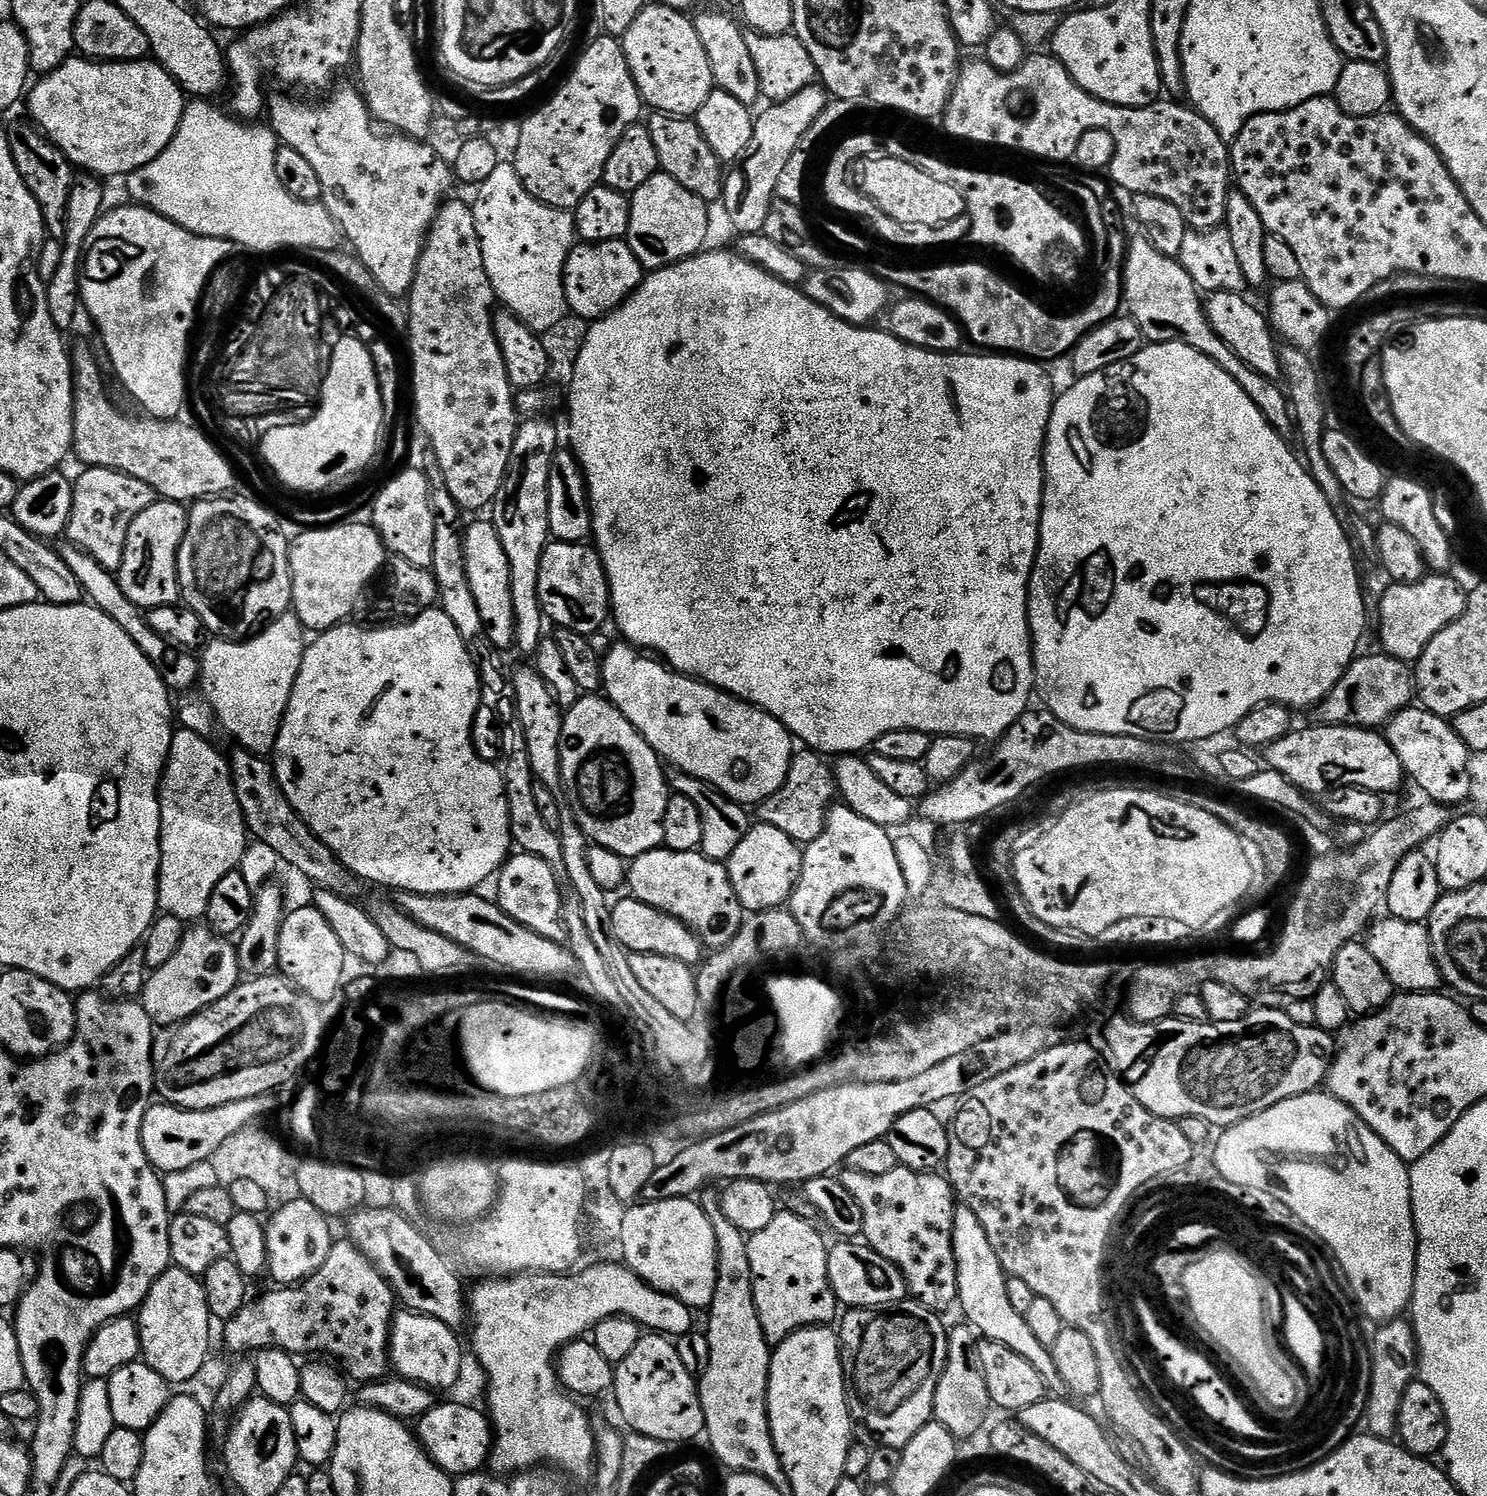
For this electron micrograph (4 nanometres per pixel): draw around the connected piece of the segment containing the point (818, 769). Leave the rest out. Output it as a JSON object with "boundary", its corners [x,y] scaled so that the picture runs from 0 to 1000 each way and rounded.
{"boundary":[[[545,501],[538,502],[533,506],[529,523],[526,523],[523,529],[518,531],[518,533],[515,533],[510,538],[510,548],[512,551],[523,552],[526,557],[531,557],[531,560],[536,564],[543,566],[547,563],[547,560],[550,560],[550,557],[554,554],[554,547],[557,546],[564,530],[562,517],[557,509],[552,503]]]}

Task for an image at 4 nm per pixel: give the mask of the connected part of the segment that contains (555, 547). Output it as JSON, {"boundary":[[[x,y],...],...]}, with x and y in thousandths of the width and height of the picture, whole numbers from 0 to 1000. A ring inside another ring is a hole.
{"boundary":[[[376,362],[369,363],[369,367],[364,370],[364,378],[362,381],[362,400],[364,402],[364,408],[366,408],[367,412],[368,412],[371,416],[372,414],[372,418],[373,418],[374,420],[386,421],[389,424],[391,424],[392,425],[396,426],[400,426],[400,422],[402,422],[406,416],[410,416],[410,410],[412,408],[412,400],[410,400],[410,394],[409,394],[409,384],[405,378],[405,373],[403,372],[403,370],[401,369],[400,366],[395,362],[392,364],[377,364]]]}

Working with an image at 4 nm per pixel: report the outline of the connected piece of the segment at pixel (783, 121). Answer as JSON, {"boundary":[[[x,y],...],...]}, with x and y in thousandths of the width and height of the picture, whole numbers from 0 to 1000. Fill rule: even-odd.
{"boundary":[[[547,55],[545,57],[542,57],[542,60],[537,60],[534,66],[517,69],[516,73],[512,78],[510,76],[508,78],[504,98],[502,98],[500,104],[489,116],[487,121],[486,132],[487,142],[498,158],[514,154],[515,144],[518,142],[520,134],[523,133],[523,119],[526,119],[529,108],[537,100],[542,87],[545,87],[550,76],[553,76],[553,74],[555,74],[557,69],[557,59],[551,55]]]}

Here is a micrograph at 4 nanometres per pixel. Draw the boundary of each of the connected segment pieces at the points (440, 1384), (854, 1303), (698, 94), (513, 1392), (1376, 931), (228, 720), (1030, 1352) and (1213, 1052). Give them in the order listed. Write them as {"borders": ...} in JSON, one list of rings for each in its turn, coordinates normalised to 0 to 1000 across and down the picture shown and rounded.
{"borders":[[[[269,876],[264,883],[264,892],[261,896],[262,912],[268,919],[291,929],[304,928],[309,922],[309,896],[305,888],[295,881],[282,877]]],[[[562,830],[557,835],[555,852],[558,857],[558,862],[563,870],[568,875],[572,874],[590,874],[597,876],[599,872],[611,868],[612,862],[609,854],[593,838],[584,834],[581,830]]],[[[438,1],[426,12],[426,17],[424,17],[418,29],[431,68],[435,72],[436,70],[436,73],[451,78],[467,78],[472,68],[480,61],[477,39],[475,39],[467,15],[459,8]]],[[[401,844],[393,850],[384,852],[373,850],[350,850],[338,854],[325,854],[316,864],[316,888],[317,885],[317,904],[328,916],[328,941],[332,962],[330,979],[334,985],[346,985],[361,980],[380,981],[385,987],[393,989],[399,986],[401,975],[399,952],[377,926],[374,918],[374,907],[380,898],[397,891],[402,884],[411,880],[421,880],[429,884],[436,891],[454,894],[466,890],[466,875],[456,868],[438,861],[429,852],[417,844]]],[[[937,612],[930,614],[926,614],[919,621],[919,633],[921,635],[921,638],[924,638],[927,646],[932,648],[937,661],[942,664],[966,662],[969,660],[970,653],[968,646],[966,646],[963,637],[963,628],[960,624],[960,617],[946,616]]],[[[194,408],[192,412],[161,429],[143,427],[143,430],[137,434],[137,439],[136,436],[134,439],[134,462],[137,462],[137,468],[143,473],[149,488],[157,492],[158,497],[167,503],[180,504],[185,501],[191,475],[203,445],[204,425],[204,416]]],[[[644,807],[641,811],[641,830],[642,841],[643,842],[643,868],[644,874],[648,876],[652,886],[661,895],[671,897],[682,905],[690,908],[698,918],[701,918],[703,928],[708,934],[716,932],[717,928],[714,924],[714,918],[711,918],[711,913],[709,913],[707,901],[701,900],[698,894],[693,889],[690,881],[682,876],[679,871],[679,865],[677,865],[678,851],[676,850],[674,844],[671,844],[671,838],[668,838],[668,833],[666,833],[666,827],[663,822],[660,822],[660,817],[658,817],[658,811],[654,807]]],[[[845,674],[831,683],[822,684],[786,679],[777,683],[767,684],[755,679],[746,681],[739,693],[731,693],[730,697],[738,702],[743,709],[748,711],[755,709],[756,703],[762,703],[763,709],[761,717],[765,721],[760,727],[771,742],[785,749],[804,746],[818,754],[829,753],[833,749],[853,741],[859,737],[887,728],[893,720],[900,702],[898,693],[888,686],[873,686],[863,674]]]]}

